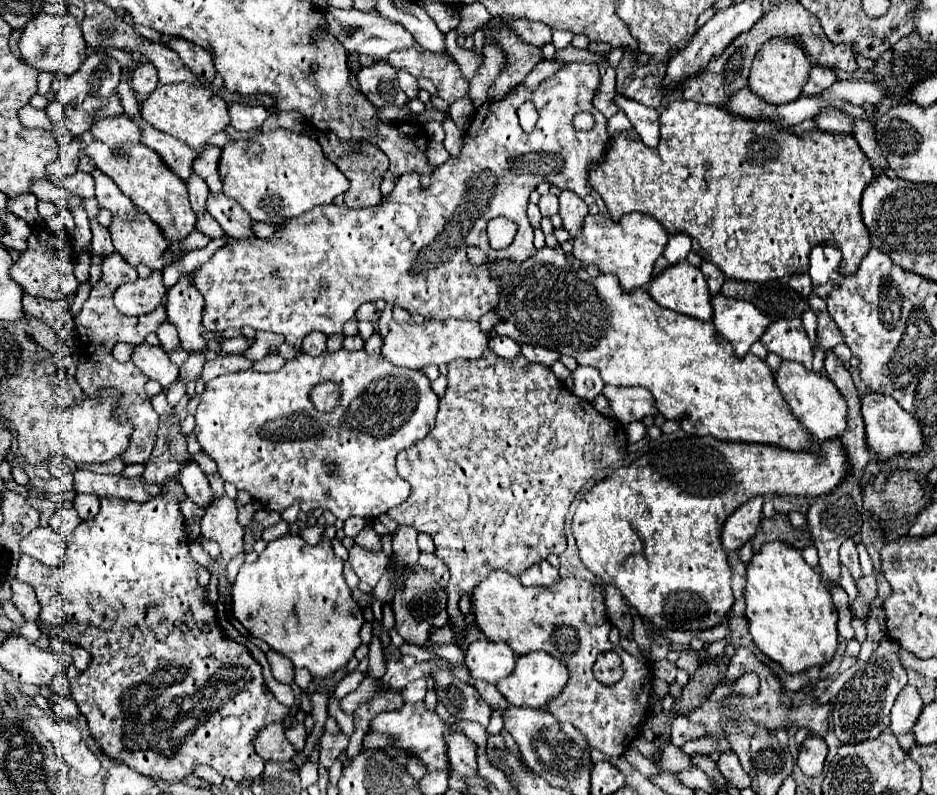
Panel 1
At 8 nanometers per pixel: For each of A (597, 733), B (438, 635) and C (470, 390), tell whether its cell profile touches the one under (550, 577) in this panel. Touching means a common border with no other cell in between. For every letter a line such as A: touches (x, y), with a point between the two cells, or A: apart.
A: touches (536, 585)
B: apart
C: touches (530, 566)

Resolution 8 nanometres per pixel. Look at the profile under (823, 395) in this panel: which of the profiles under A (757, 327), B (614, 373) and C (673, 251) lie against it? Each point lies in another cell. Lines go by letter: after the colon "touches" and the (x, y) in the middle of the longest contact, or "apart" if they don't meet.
A: apart
B: touches (792, 412)
C: apart

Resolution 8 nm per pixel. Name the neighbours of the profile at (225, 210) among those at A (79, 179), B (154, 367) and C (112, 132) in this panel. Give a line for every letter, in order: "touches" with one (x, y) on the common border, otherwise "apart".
A: apart
B: apart
C: apart

